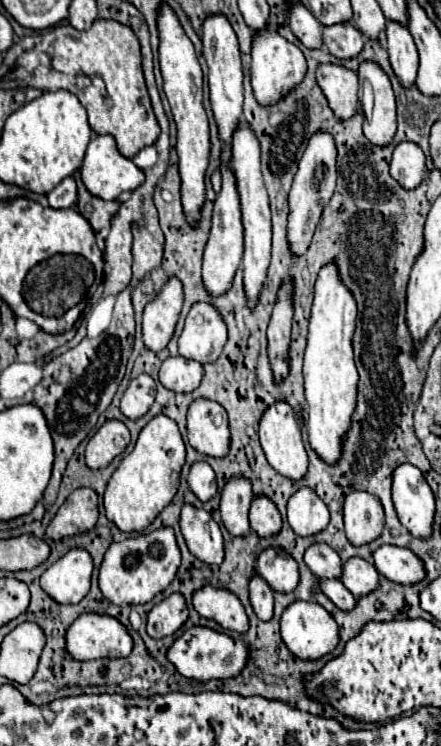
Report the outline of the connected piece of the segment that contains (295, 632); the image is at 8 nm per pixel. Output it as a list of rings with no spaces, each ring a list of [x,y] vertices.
[[[297,600],[291,602],[283,614],[281,614],[281,638],[287,644],[287,648],[303,658],[303,660],[315,660],[321,658],[325,654],[329,654],[337,642],[339,642],[339,628],[335,624],[335,620],[331,618],[331,614],[317,602],[305,602],[305,600]]]

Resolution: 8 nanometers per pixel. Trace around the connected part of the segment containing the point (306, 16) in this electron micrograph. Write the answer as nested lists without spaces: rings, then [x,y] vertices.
[[[293,4],[291,10],[287,12],[287,20],[289,20],[293,34],[303,42],[303,46],[307,46],[311,50],[323,48],[321,24],[303,4]]]

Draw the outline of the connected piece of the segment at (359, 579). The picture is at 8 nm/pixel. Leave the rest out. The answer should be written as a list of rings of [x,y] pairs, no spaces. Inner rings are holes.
[[[353,556],[343,562],[343,572],[341,572],[339,580],[357,598],[373,592],[379,586],[379,574],[377,574],[375,566],[371,566],[369,562],[365,562],[359,556]]]

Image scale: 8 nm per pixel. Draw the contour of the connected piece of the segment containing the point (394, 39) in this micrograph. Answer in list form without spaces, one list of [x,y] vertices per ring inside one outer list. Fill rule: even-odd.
[[[397,22],[387,24],[387,52],[395,76],[401,86],[413,86],[417,78],[417,48],[409,34],[409,28]]]

